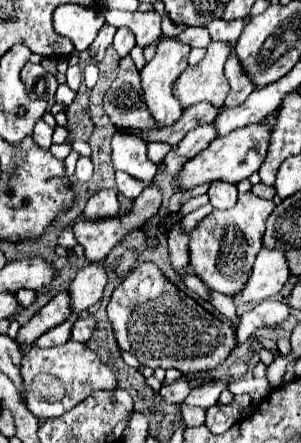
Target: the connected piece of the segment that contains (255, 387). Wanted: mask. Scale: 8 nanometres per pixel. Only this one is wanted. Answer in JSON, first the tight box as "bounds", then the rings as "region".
{"bounds":[228,377,269,406],"region":[[[251,377],[251,379],[244,378],[232,381],[229,384],[228,389],[234,395],[250,395],[252,405],[257,406],[265,397],[265,394],[269,389],[269,382],[266,377],[263,377],[262,379],[254,377]]]}

